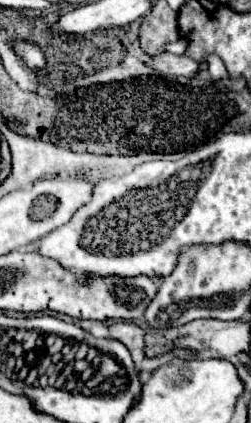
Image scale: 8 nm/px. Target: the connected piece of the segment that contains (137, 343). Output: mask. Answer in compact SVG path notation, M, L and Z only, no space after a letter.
M117 320L109 326L109 338L123 342L129 350L143 348L143 334L145 334L143 328L125 320Z

